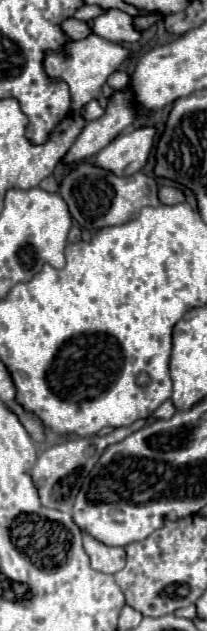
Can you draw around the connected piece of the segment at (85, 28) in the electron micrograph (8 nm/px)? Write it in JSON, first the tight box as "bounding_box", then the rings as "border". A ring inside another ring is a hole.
{"bounding_box":[60,18,92,40],"border":[[[66,18],[66,20],[62,20],[60,28],[62,28],[62,32],[64,32],[70,40],[86,38],[86,36],[92,32],[86,22],[80,22],[80,20],[76,20],[76,18]]]}

